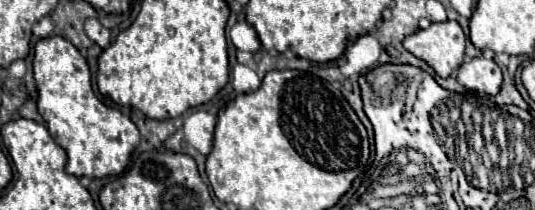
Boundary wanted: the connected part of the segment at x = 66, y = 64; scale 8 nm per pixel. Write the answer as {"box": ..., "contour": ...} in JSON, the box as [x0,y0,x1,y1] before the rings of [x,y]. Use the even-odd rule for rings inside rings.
{"box":[34,35,140,179],"contour":[[[60,35],[40,39],[34,55],[34,79],[38,87],[38,111],[48,123],[54,141],[68,155],[66,171],[90,179],[120,175],[140,143],[140,131],[128,115],[98,99],[92,89],[90,67],[80,51]]]}

